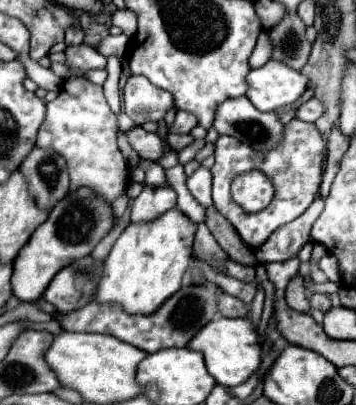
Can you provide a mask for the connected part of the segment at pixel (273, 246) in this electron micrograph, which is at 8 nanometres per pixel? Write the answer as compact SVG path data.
M321 195L315 197L311 207L297 217L295 221L279 227L257 251L257 259L261 263L273 263L273 261L287 261L291 257L297 257L297 253L303 249L303 245L309 241L309 231L313 221L321 215L325 201Z

